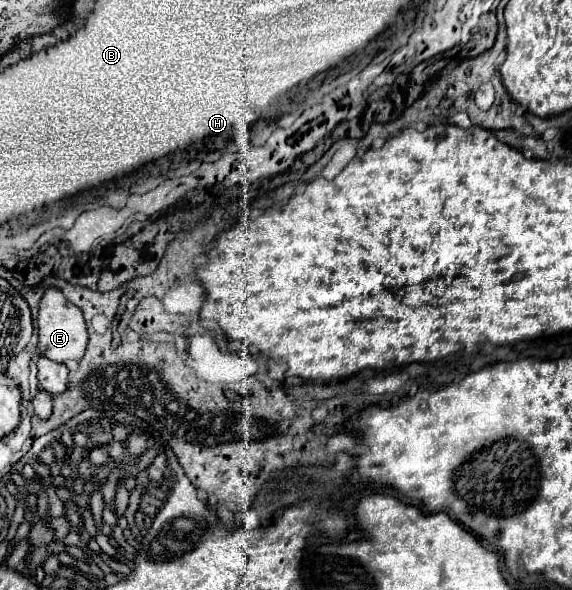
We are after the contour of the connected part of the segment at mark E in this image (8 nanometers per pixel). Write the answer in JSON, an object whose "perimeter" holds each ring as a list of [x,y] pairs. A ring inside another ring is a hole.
{"perimeter":[[[49,287],[39,301],[39,353],[57,363],[65,363],[69,359],[79,361],[85,353],[87,339],[89,337],[81,309],[71,305],[71,301],[67,301],[59,289]]]}

